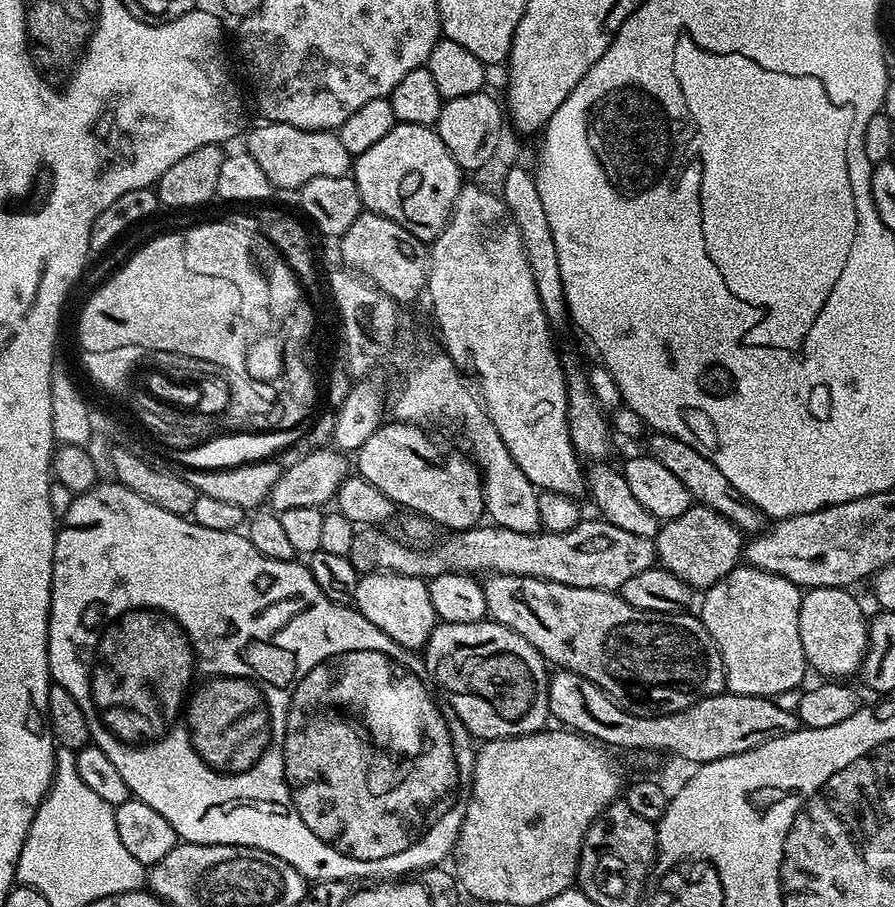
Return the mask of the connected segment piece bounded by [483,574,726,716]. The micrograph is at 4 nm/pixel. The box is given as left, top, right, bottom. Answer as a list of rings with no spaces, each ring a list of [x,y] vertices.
[[[492,574],[483,581],[483,585],[488,616],[491,619],[495,620],[497,624],[522,634],[522,638],[526,638],[526,642],[530,642],[530,646],[534,646],[534,650],[538,650],[549,665],[556,664],[552,666],[565,672],[573,672],[590,682],[594,682],[594,686],[598,686],[610,699],[621,704],[627,712],[633,712],[635,716],[665,716],[671,712],[686,710],[708,696],[719,696],[721,692],[725,691],[724,663],[720,657],[720,652],[704,625],[700,623],[695,615],[684,616],[688,614],[683,611],[651,612],[650,610],[638,610],[637,608],[631,608],[616,592],[603,592],[602,590],[579,588],[578,586],[562,586],[562,582],[550,582],[549,580],[530,578],[529,576],[515,576],[514,574],[497,576]]]

